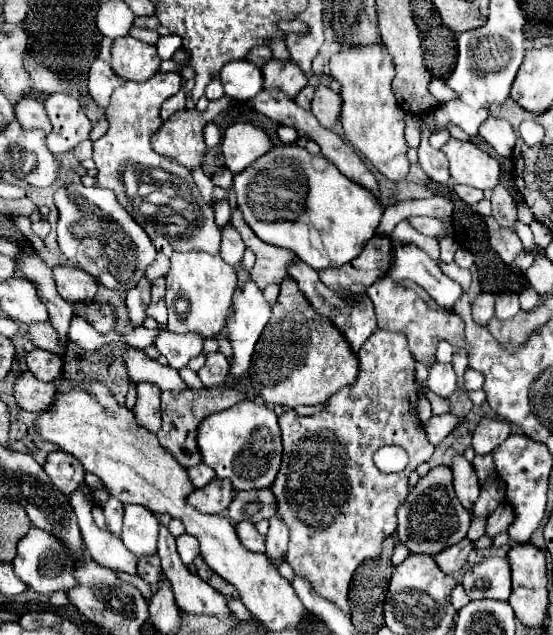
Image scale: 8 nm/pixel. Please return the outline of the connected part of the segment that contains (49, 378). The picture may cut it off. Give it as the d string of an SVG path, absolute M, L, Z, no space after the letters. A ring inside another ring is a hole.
M35 348L27 354L27 368L35 374L37 380L41 382L55 382L65 366L65 360L53 352L45 352L41 348Z

